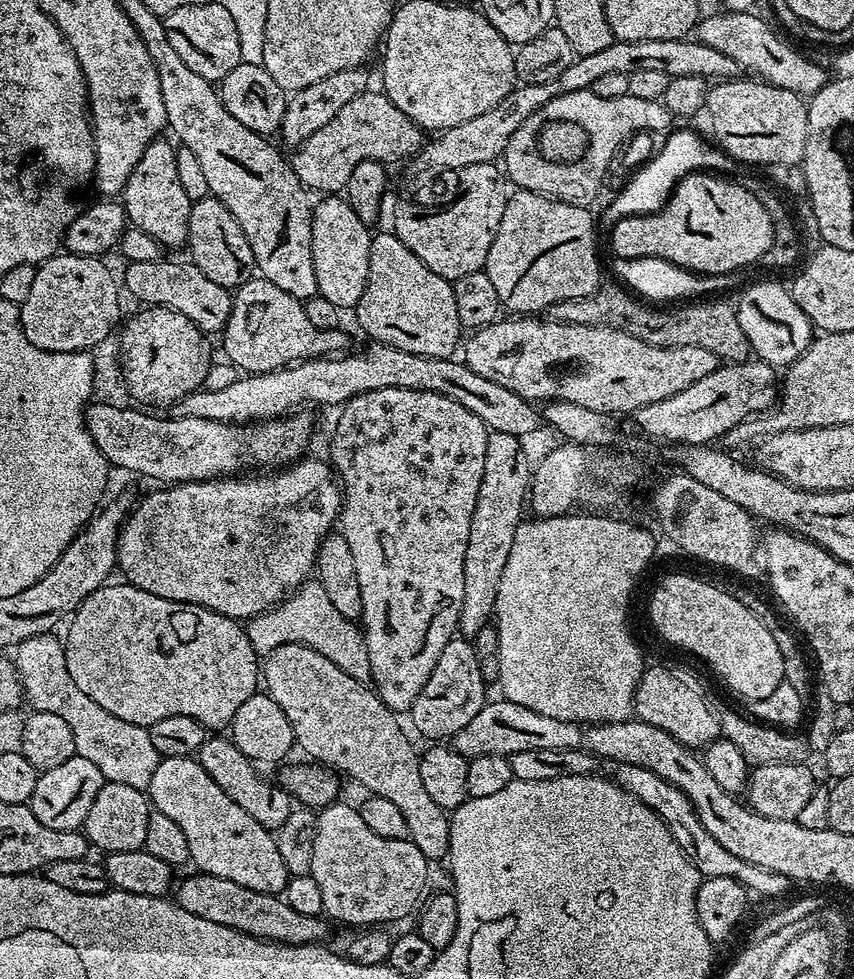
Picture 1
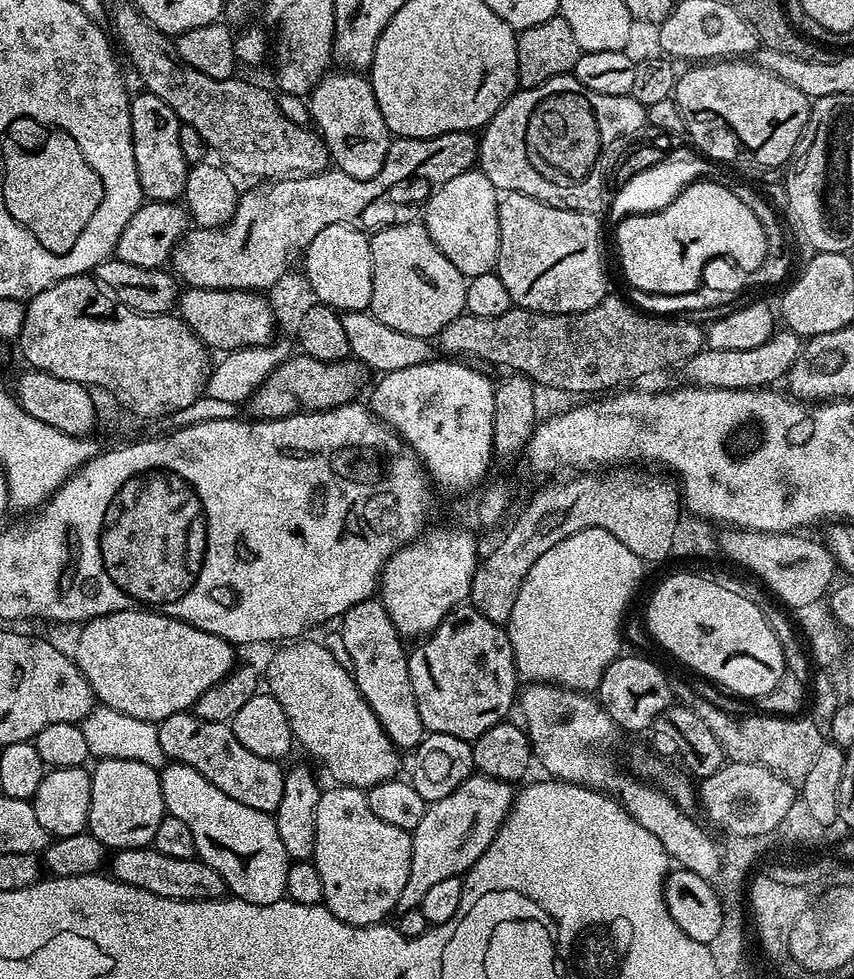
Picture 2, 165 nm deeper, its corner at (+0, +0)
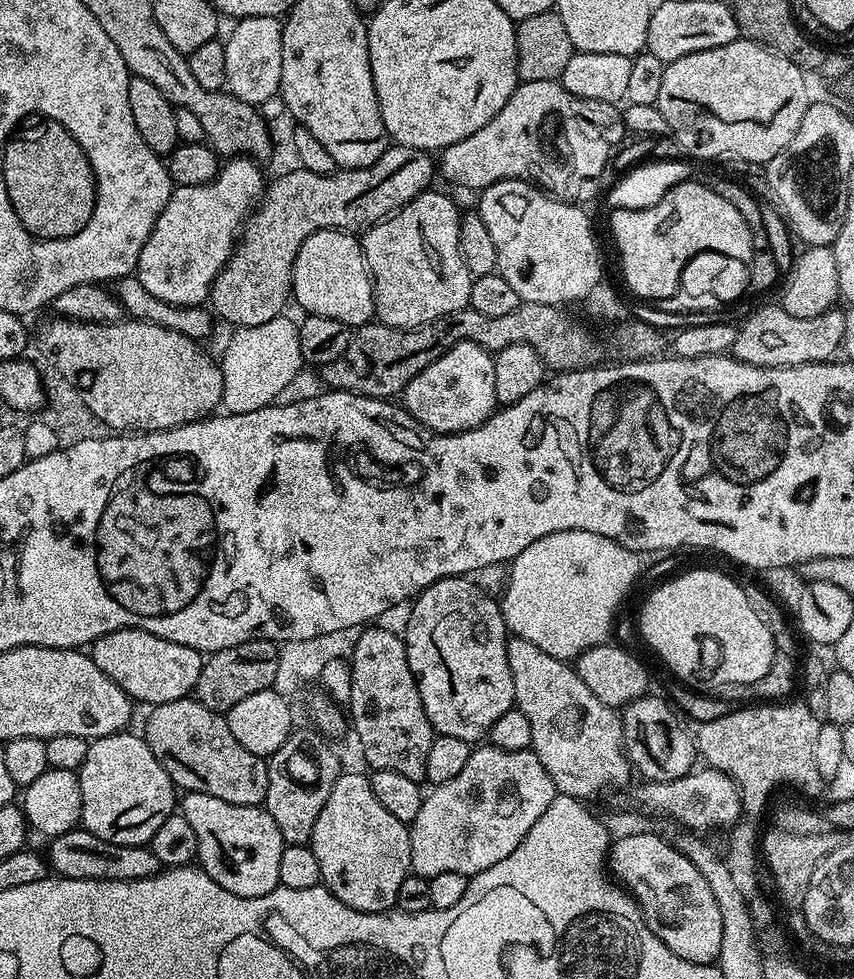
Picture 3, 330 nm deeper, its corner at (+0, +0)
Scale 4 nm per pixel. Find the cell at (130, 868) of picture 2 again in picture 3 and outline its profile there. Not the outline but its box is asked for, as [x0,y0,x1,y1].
[46,830,162,880]

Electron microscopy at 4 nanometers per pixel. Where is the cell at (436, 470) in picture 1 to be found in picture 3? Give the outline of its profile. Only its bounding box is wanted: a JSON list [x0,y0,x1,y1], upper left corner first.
[402,340,497,432]

